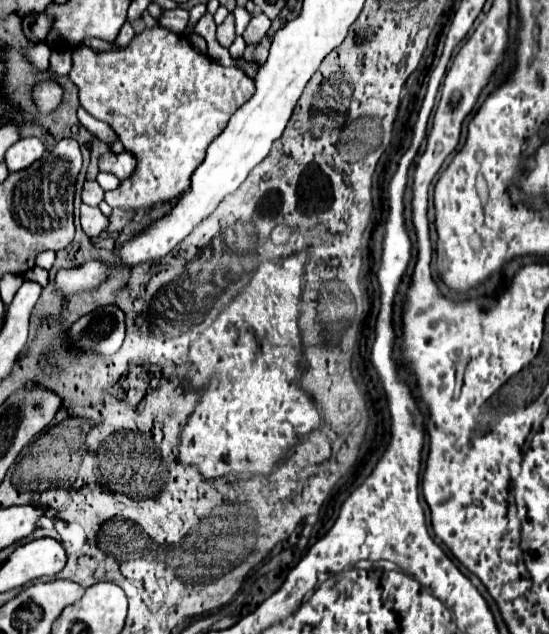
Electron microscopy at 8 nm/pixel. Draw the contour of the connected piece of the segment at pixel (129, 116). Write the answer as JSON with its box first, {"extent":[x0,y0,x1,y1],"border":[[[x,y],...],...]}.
{"extent":[70,25,254,211],"border":[[[160,25],[144,29],[124,49],[96,53],[86,45],[76,45],[72,51],[70,81],[78,87],[80,105],[96,119],[108,123],[124,143],[126,151],[132,151],[138,165],[134,173],[124,179],[114,191],[106,193],[106,203],[122,211],[138,211],[154,205],[168,203],[190,189],[190,177],[204,161],[204,153],[214,137],[218,137],[228,119],[240,109],[254,93],[254,81],[236,65],[222,67],[208,55],[196,51],[188,37],[176,35]]]}

